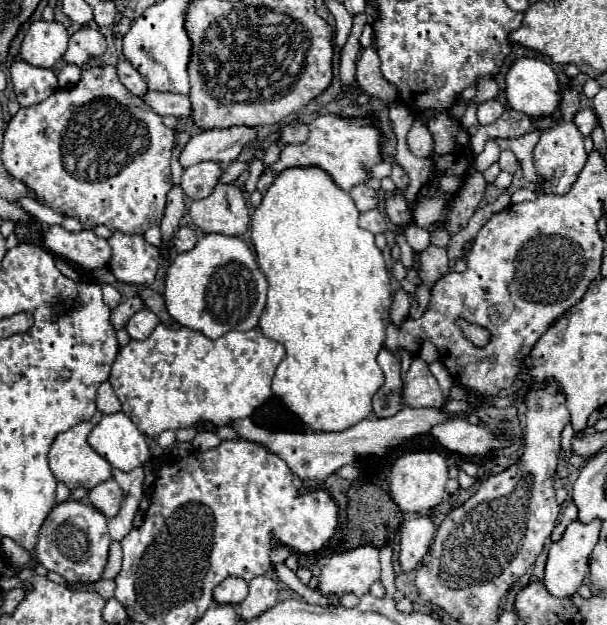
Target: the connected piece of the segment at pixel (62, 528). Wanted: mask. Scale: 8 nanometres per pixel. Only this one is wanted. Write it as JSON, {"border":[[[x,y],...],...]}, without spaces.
{"border":[[[65,500],[61,504],[55,504],[49,516],[45,518],[39,530],[39,542],[35,546],[35,552],[37,552],[39,564],[43,564],[47,570],[61,574],[67,582],[97,582],[107,564],[109,544],[111,544],[111,536],[107,530],[107,516],[91,504],[83,504],[77,500]]]}

